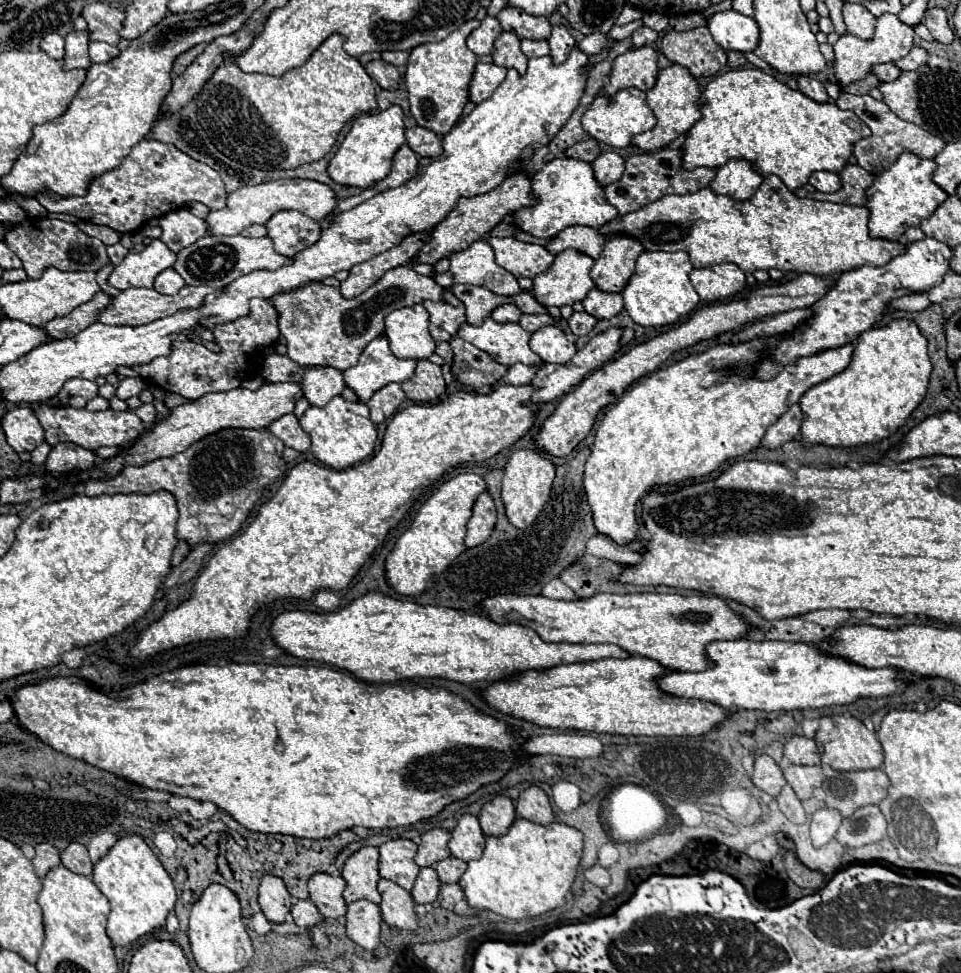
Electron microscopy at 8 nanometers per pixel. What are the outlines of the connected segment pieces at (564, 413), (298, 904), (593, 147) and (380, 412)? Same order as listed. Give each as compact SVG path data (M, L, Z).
M799 274L793 280L785 282L785 284L771 284L771 286L757 286L753 288L747 298L743 300L731 300L731 302L711 302L705 304L703 308L699 308L697 312L693 312L685 322L681 322L679 326L673 326L671 330L633 346L627 354L611 360L609 364L605 364L603 368L595 370L593 374L589 374L577 388L573 388L569 394L565 394L561 398L561 404L555 408L555 412L549 416L549 420L543 424L537 444L543 446L549 454L553 456L567 456L575 450L575 446L585 440L595 424L597 414L609 406L615 404L623 392L637 382L639 378L651 374L653 370L657 370L665 360L671 358L673 352L679 352L687 346L695 346L701 340L709 340L717 334L735 330L747 322L755 322L761 320L765 316L775 316L781 312L789 312L795 308L809 308L813 306L819 298L823 298L823 294L827 294L827 290L831 290L831 286L835 286L835 278L825 278L825 276L815 276L815 274Z
M309 898L307 900L295 900L295 904L291 908L291 916L293 916L293 922L301 928L311 928L321 920L317 906Z
M587 138L587 140L577 142L575 146L567 148L569 158L577 158L577 160L585 160L585 162L593 162L599 154L601 154L601 150L599 150L599 144L595 138Z
M387 384L387 386L383 386L381 390L377 390L377 392L369 398L369 402L367 402L367 406L369 406L369 410L371 410L371 420L373 420L373 424L379 424L379 422L391 418L391 416L397 412L397 408L401 406L401 402L403 402L405 398L407 398L407 396L405 396L405 392L401 390L401 384Z

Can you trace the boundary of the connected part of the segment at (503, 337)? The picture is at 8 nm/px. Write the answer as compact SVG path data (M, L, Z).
M489 316L489 318L483 320L481 326L471 326L471 324L465 322L465 324L459 328L457 336L463 338L463 340L467 340L467 342L471 342L471 344L477 346L479 350L487 352L495 362L505 364L505 366L513 366L513 364L517 364L517 362L521 362L521 364L539 364L539 362L541 362L541 358L529 348L529 338L531 338L531 334L525 332L517 322L499 324L499 322L495 322L495 320Z

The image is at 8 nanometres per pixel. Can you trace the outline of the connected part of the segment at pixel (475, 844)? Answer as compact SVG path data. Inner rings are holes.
M463 814L451 834L453 834L453 838L449 842L451 856L461 858L465 862L481 858L481 854L485 850L485 836L483 836L477 816Z

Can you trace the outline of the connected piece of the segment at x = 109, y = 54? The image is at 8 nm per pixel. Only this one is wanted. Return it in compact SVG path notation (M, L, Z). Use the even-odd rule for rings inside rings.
M89 42L89 56L91 56L91 62L103 64L103 62L109 62L111 58L117 58L119 48L107 42Z

